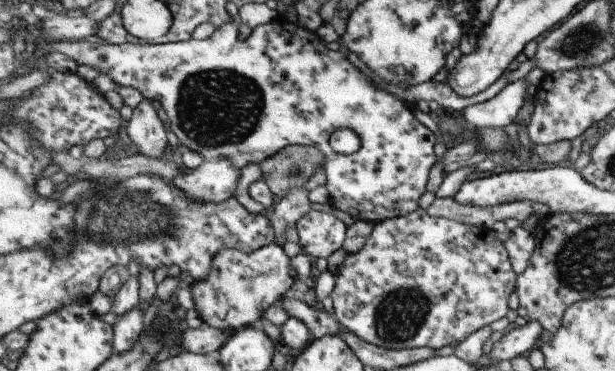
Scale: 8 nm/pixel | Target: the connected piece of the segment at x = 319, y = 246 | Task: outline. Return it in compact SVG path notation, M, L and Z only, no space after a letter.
M311 210L298 224L299 245L307 255L328 258L345 246L346 223L334 213Z

